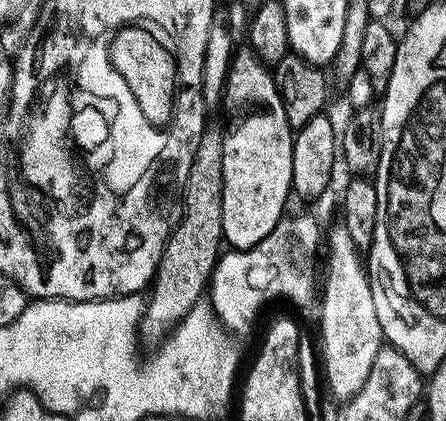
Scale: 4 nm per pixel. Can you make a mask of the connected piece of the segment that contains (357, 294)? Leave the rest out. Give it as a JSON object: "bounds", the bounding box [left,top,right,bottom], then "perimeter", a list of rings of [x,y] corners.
{"bounds":[318,223,382,403],"perimeter":[[[336,223],[332,230],[327,230],[326,247],[328,243],[328,270],[322,273],[322,296],[318,301],[320,307],[320,341],[318,337],[318,353],[322,358],[322,377],[326,389],[344,403],[355,396],[366,383],[370,375],[370,367],[374,367],[374,359],[382,348],[382,334],[378,323],[378,311],[374,311],[374,295],[370,291],[368,270],[362,260],[361,250],[357,249],[354,239],[350,239],[350,231],[342,223]]]}

